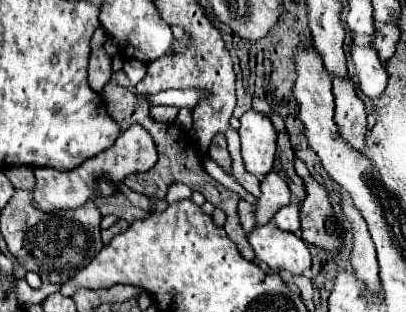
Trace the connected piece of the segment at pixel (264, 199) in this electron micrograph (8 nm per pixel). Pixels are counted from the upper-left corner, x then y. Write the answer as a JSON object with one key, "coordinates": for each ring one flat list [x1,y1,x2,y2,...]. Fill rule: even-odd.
{"coordinates":[[270,172,264,176,264,180,260,182,260,198,254,204,254,218,256,218,256,226,268,224,272,220,272,216,286,204,290,204,290,190,284,182,282,176]]}

